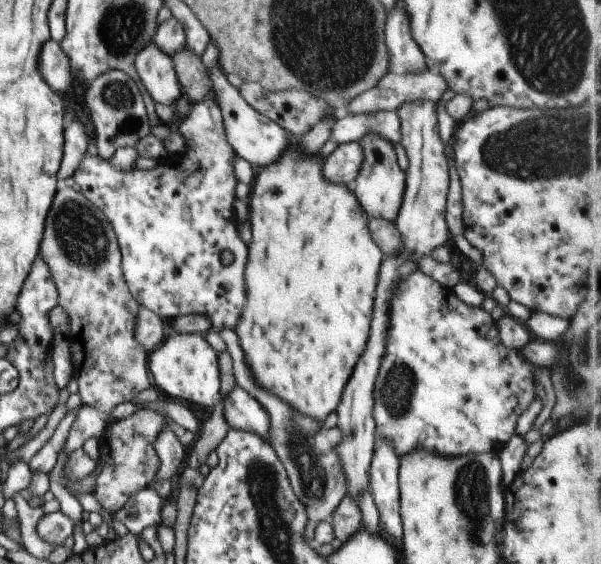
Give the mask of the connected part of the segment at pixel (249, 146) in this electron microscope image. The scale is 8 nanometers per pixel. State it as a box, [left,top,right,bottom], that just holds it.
[209,64,291,167]

